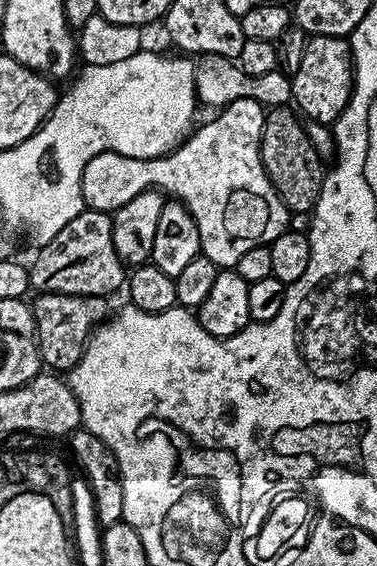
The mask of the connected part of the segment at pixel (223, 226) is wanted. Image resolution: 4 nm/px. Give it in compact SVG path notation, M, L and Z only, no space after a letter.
M239 97L234 103L225 105L213 116L216 117L213 121L206 122L200 130L197 128L189 132L175 149L165 153L163 157L134 159L117 153L94 155L90 166L91 208L111 215L118 207L130 203L134 195L142 195L142 191L147 189L159 189L161 193L181 201L188 208L198 227L201 254L214 259L214 263L221 269L233 268L238 259L242 259L242 255L250 251L250 247L271 245L274 239L278 239L278 235L282 235L289 228L290 214L274 191L260 158L260 136L266 109L254 97Z

